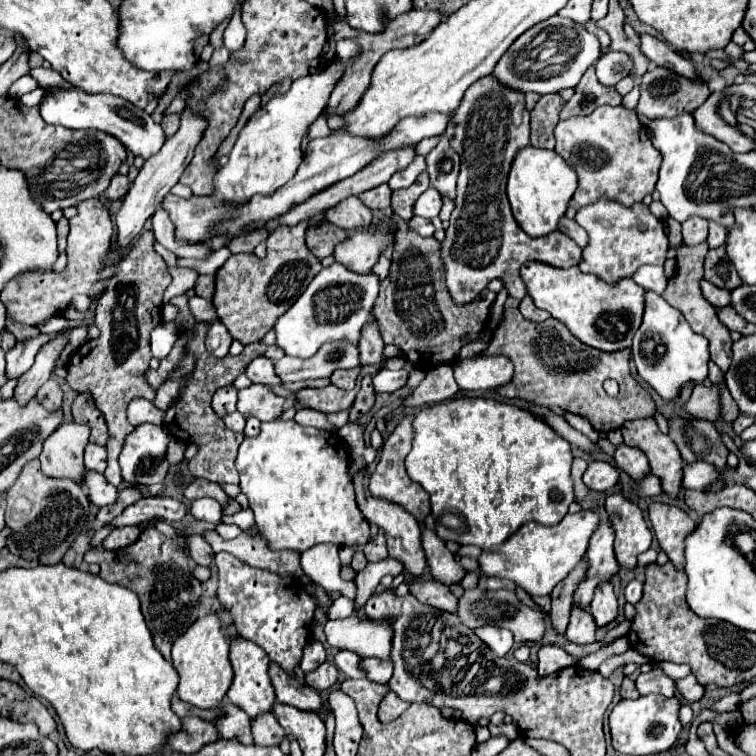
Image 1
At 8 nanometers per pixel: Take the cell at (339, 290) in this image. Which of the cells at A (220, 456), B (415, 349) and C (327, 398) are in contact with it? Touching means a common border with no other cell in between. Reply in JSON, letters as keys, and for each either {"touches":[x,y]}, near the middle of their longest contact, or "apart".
{"A":{"touches":[280,349]},"B":{"touches":[375,301]},"C":"apart"}

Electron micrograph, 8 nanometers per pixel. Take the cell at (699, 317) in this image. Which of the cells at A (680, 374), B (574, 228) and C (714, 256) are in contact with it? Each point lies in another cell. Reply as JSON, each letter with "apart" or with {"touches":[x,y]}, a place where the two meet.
{"A":{"touches":[688,323]},"B":"apart","C":{"touches":[703,262]}}

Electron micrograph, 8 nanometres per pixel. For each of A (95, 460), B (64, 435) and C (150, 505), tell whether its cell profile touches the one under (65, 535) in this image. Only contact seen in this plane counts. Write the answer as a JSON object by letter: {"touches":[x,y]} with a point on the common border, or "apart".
{"A":"apart","B":{"touches":[55,477]},"C":"apart"}

